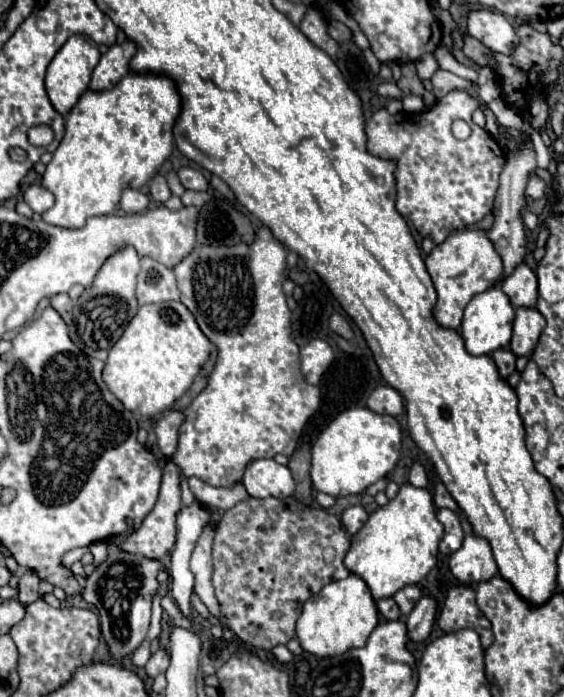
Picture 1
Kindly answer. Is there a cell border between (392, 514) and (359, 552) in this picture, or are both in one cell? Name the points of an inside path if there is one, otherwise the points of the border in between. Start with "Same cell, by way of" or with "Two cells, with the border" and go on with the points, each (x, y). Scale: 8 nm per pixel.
Same cell, by way of (384, 543)

